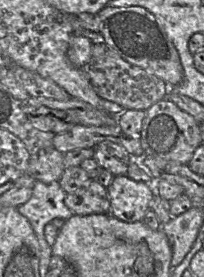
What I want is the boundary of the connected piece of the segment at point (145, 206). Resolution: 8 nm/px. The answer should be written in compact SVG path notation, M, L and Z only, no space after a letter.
M126 175L115 176L106 189L110 214L126 223L142 221L156 195L154 185L135 181Z

